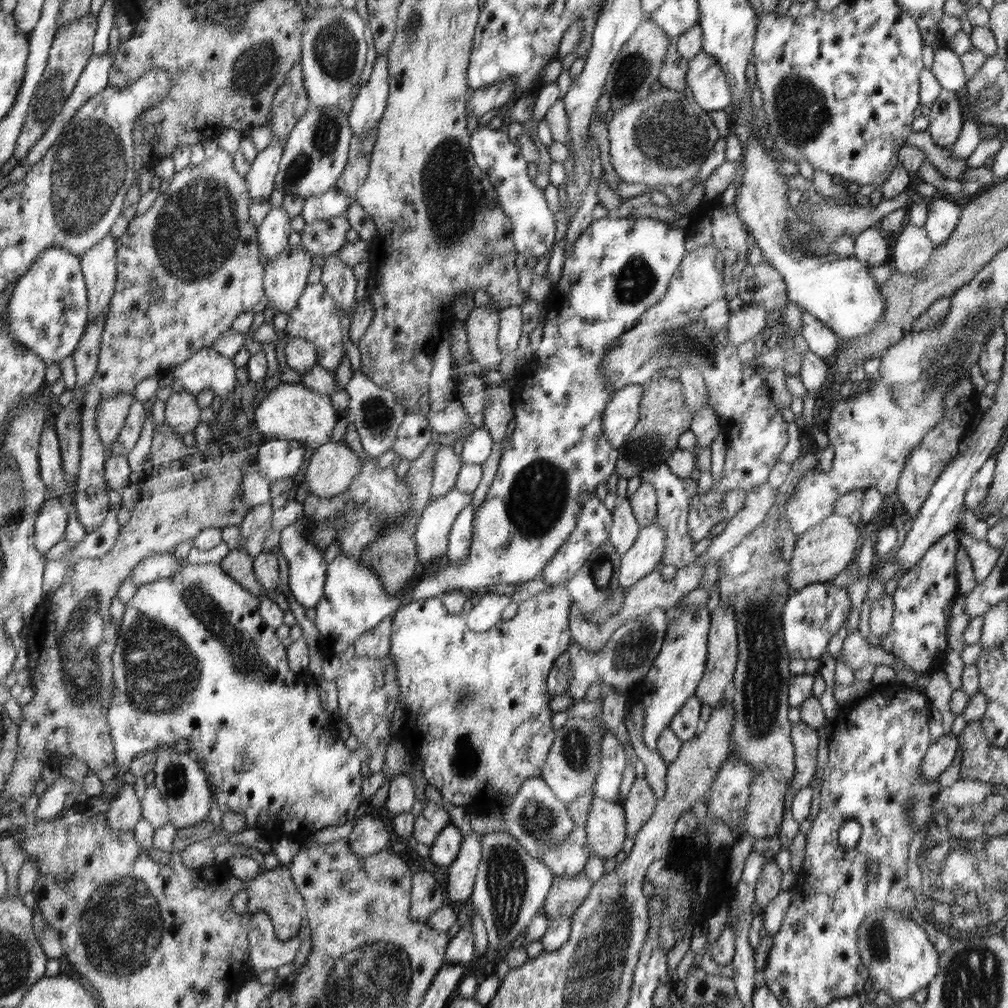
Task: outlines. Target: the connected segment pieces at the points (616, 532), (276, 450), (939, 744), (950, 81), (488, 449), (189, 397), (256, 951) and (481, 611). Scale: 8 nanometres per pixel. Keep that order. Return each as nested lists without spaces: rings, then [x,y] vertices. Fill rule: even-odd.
[[[626,497],[617,502],[613,512],[614,522],[610,532],[610,543],[616,549],[616,553],[622,556],[634,547],[642,526],[636,520],[630,499]]]
[[[264,440],[257,451],[258,473],[270,484],[278,479],[294,478],[298,471],[300,471],[302,463],[304,463],[306,448],[307,446],[300,444],[298,441]]]
[[[952,734],[935,740],[921,763],[921,779],[926,782],[938,780],[940,774],[954,762],[954,758],[958,758],[958,746],[958,739]]]
[[[948,45],[934,52],[931,70],[941,88],[953,93],[964,90],[969,81],[962,68],[960,56],[948,48]]]
[[[472,427],[466,436],[464,450],[459,455],[463,463],[470,465],[482,465],[487,463],[494,452],[495,440],[490,430],[480,427]]]
[[[173,392],[166,404],[165,424],[170,425],[180,438],[188,433],[194,433],[200,424],[198,396],[190,392]]]
[[[256,914],[252,916],[250,932],[250,968],[256,976],[266,972],[267,970],[278,970],[284,964],[290,964],[296,960],[301,942],[296,940],[282,941],[279,940],[273,930],[273,924],[266,914]]]
[[[484,591],[480,600],[475,602],[468,613],[469,627],[476,632],[486,632],[495,624],[502,621],[502,610],[513,602],[511,595],[500,595],[490,591]]]

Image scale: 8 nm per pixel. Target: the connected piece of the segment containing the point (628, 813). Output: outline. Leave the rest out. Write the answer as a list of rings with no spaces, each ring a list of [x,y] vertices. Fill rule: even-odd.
[[[636,778],[621,805],[625,810],[627,836],[635,837],[643,824],[655,814],[658,799],[645,778]]]

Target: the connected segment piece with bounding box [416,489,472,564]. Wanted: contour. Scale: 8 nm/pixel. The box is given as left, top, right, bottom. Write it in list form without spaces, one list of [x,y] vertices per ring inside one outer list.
[[[454,489],[446,496],[427,504],[416,532],[420,564],[446,556],[453,522],[461,509],[471,502],[471,498],[471,494]]]

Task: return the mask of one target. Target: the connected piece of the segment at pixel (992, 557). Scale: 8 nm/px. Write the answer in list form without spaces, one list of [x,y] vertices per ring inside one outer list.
[[[958,529],[955,530],[955,533],[958,546],[966,550],[972,561],[976,583],[982,583],[996,566],[1001,550],[992,548],[987,541],[976,541],[972,535],[960,532]]]

